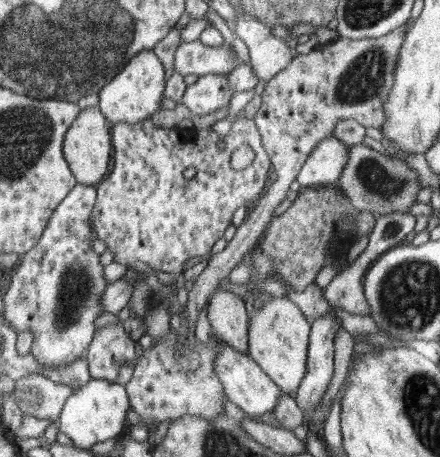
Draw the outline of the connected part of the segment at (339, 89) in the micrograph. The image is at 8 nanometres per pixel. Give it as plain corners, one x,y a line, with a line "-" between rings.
408,18
396,30
374,38
350,40
339,36
326,43
323,50
314,48
307,55
297,55
284,70
266,83
261,94
262,104
253,119
261,131
261,141
272,157
276,182
267,186
264,194
247,212
244,222
238,226
236,235
227,242
222,252
208,259
207,266
196,278
189,292
186,325
181,326
182,330
178,333
181,341
178,343
188,343
188,329
196,328
199,314
206,301
218,290
220,280
229,278
231,270
259,244
272,222
274,209
290,191
289,185
297,180
313,150
333,136
337,122
354,119
366,128
384,127
387,116
384,101
393,90
402,44
410,26
412,22

